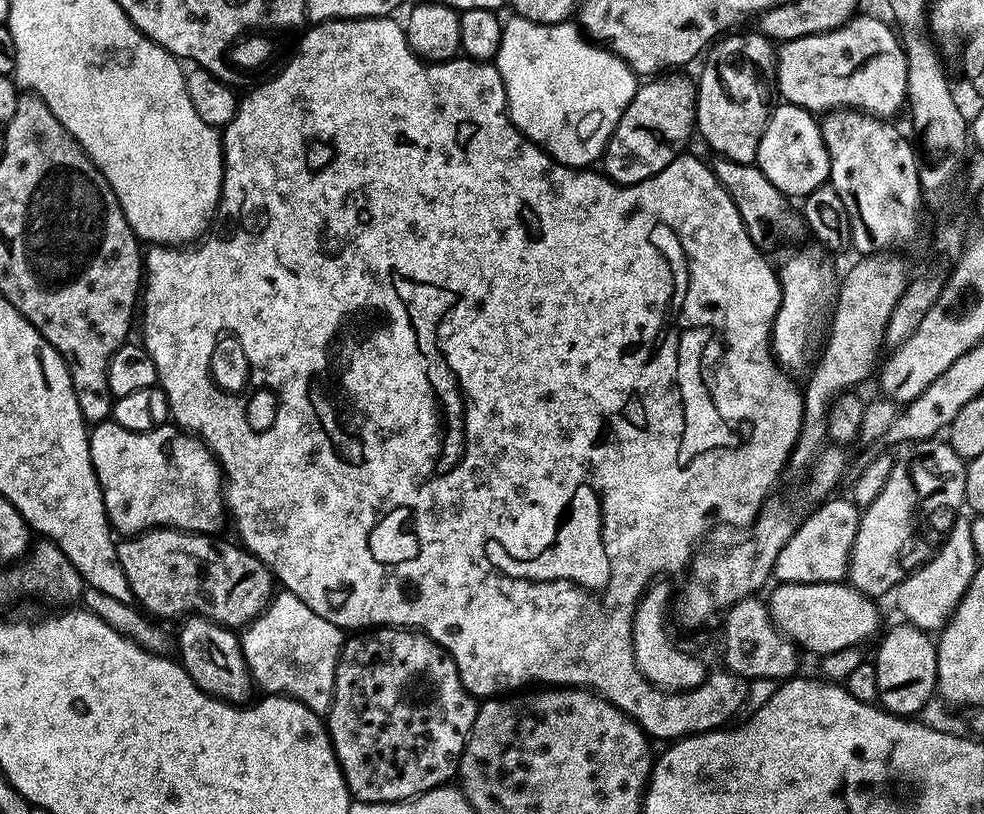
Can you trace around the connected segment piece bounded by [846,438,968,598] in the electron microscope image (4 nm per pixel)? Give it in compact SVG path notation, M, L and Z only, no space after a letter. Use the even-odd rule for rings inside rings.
M940 438L922 440L905 447L903 451L904 457L892 465L890 478L886 478L886 486L882 486L882 494L878 494L878 498L874 498L874 502L870 502L860 513L860 525L854 538L846 580L863 596L881 598L887 592L889 595L900 581L908 577L909 572L916 571L944 543L944 537L966 504L964 491L968 469L965 461L947 442Z

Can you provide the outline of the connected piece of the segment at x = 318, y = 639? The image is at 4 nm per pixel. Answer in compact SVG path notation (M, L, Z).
M280 590L273 595L271 602L264 607L261 616L253 618L239 633L242 654L246 666L257 689L265 688L268 694L292 696L300 700L310 710L324 714L332 707L332 695L336 685L336 667L340 650L344 647L345 633L334 622L326 622L320 612L314 611L302 596Z

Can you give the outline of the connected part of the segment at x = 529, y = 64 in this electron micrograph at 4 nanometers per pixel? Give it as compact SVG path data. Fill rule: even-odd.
M513 15L512 21L503 25L504 33L500 39L500 45L494 57L494 63L498 74L504 83L506 90L506 98L508 99L509 118L512 119L512 124L518 131L528 140L533 140L539 144L548 155L560 164L564 164L567 168L579 168L581 170L587 169L589 166L601 159L604 154L604 149L608 147L608 139L612 137L613 130L618 126L618 122L622 118L622 114L626 110L626 106L630 106L630 102L634 98L638 87L638 77L633 72L632 67L626 63L622 58L618 58L614 53L608 51L607 48L590 42L588 37L584 35L583 31L575 23L565 22L563 24L539 24L538 22L530 22L523 20L520 16Z

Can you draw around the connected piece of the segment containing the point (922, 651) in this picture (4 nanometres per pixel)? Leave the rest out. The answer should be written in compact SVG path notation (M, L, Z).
M899 622L888 633L879 637L880 645L876 648L876 673L878 674L879 707L894 716L915 717L937 695L936 671L938 658L933 637L922 628L915 628L910 623Z

